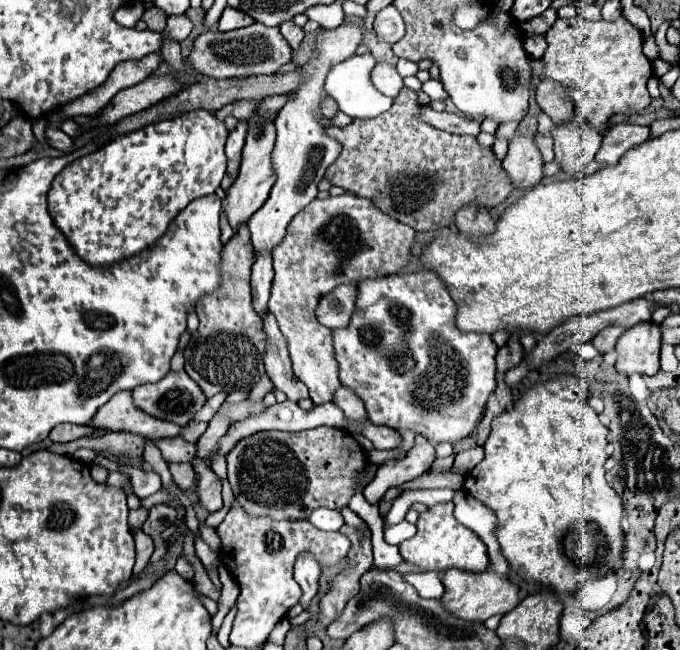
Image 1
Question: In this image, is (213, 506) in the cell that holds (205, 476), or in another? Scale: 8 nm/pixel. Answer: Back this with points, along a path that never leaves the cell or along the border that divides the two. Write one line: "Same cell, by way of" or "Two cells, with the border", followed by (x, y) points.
Same cell, by way of (203, 493)

